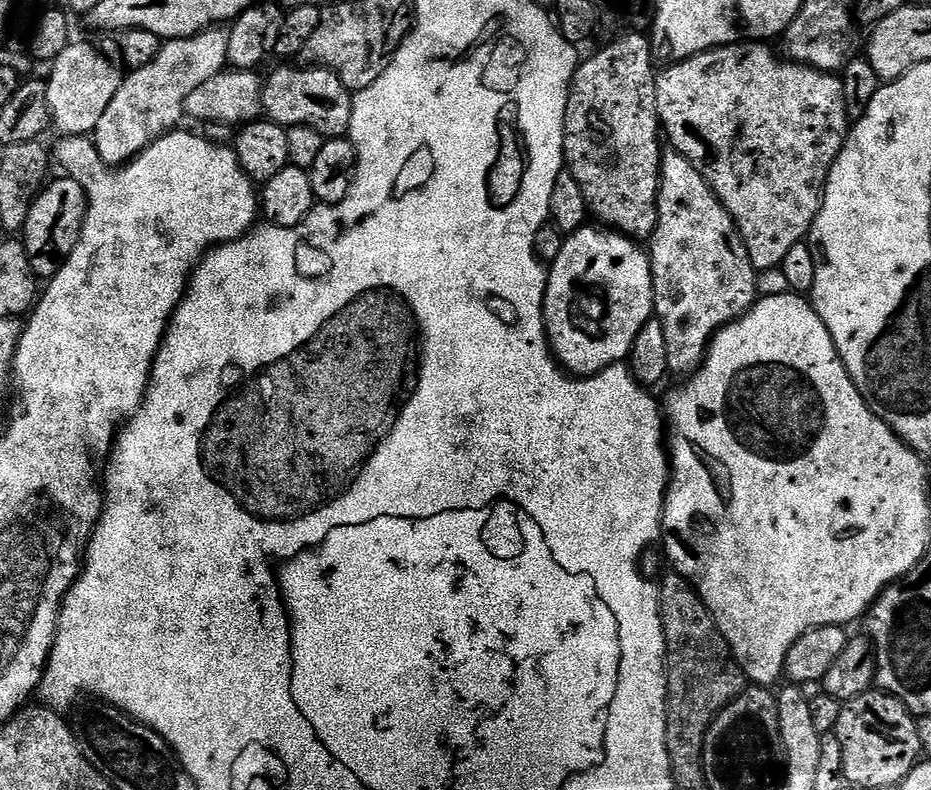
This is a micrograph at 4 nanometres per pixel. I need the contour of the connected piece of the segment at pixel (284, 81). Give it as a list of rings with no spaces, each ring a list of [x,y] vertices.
[[[276,68],[262,84],[262,112],[283,128],[305,124],[316,128],[325,138],[344,138],[352,117],[353,93],[327,68]]]

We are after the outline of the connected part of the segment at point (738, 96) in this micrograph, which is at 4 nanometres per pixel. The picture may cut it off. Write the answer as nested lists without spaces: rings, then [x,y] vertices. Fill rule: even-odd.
[[[725,46],[712,48],[697,56],[669,63],[668,68],[656,78],[656,97],[658,98],[658,118],[663,135],[678,154],[682,154],[706,178],[706,182],[714,190],[714,194],[722,202],[722,206],[731,214],[732,221],[746,242],[746,250],[750,254],[750,262],[757,273],[774,270],[786,258],[787,252],[794,246],[805,243],[808,233],[812,231],[812,223],[824,201],[824,187],[828,181],[830,170],[842,150],[844,140],[848,137],[850,121],[848,107],[842,90],[840,76],[830,72],[820,72],[809,68],[806,64],[794,64],[787,58],[775,56],[768,46]]]

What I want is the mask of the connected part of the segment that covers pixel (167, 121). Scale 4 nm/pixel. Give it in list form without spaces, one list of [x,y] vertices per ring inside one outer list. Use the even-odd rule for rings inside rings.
[[[224,26],[207,28],[205,32],[194,34],[190,38],[169,40],[161,43],[155,58],[146,62],[146,66],[133,68],[121,79],[118,94],[110,98],[110,106],[106,106],[106,114],[98,118],[98,126],[94,133],[94,143],[102,162],[109,166],[123,166],[133,160],[146,146],[150,146],[166,133],[173,131],[180,119],[185,119],[184,103],[202,82],[211,76],[217,76],[225,71],[228,64],[228,34],[229,29]]]

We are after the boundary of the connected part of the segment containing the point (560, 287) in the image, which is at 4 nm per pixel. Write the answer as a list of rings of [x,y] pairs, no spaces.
[[[600,226],[595,227],[582,227],[565,239],[562,246],[562,254],[558,254],[558,258],[554,258],[554,262],[547,269],[548,285],[544,291],[544,328],[548,331],[548,346],[552,349],[552,354],[556,357],[560,367],[577,378],[596,376],[610,366],[627,361],[634,346],[634,338],[638,338],[638,330],[642,330],[642,326],[646,326],[646,322],[653,319],[654,316],[654,305],[652,302],[652,261],[649,253],[645,249],[643,252],[640,249],[643,247],[635,239],[618,232],[605,230]]]

